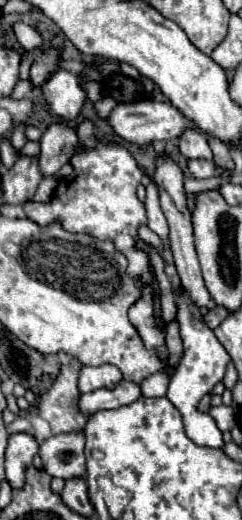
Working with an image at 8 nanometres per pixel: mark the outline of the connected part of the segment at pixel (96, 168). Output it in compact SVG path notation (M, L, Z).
M83 121L77 127L79 141L89 147L89 151L77 153L71 157L73 165L73 175L69 179L61 179L55 195L49 203L23 203L23 211L29 219L37 221L39 225L49 225L53 221L61 221L63 227L71 233L87 233L97 239L111 239L115 247L127 255L129 267L127 273L131 277L139 277L143 281L143 297L131 307L129 319L137 327L145 347L155 349L163 359L167 359L167 349L165 349L165 327L155 319L153 313L153 295L149 289L149 281L153 279L151 271L151 261L145 251L139 251L135 247L137 241L137 227L147 223L145 217L145 207L137 199L137 185L141 183L143 173L137 167L137 161L129 155L127 149L121 145L103 145L101 141L95 139L95 125L91 121Z

